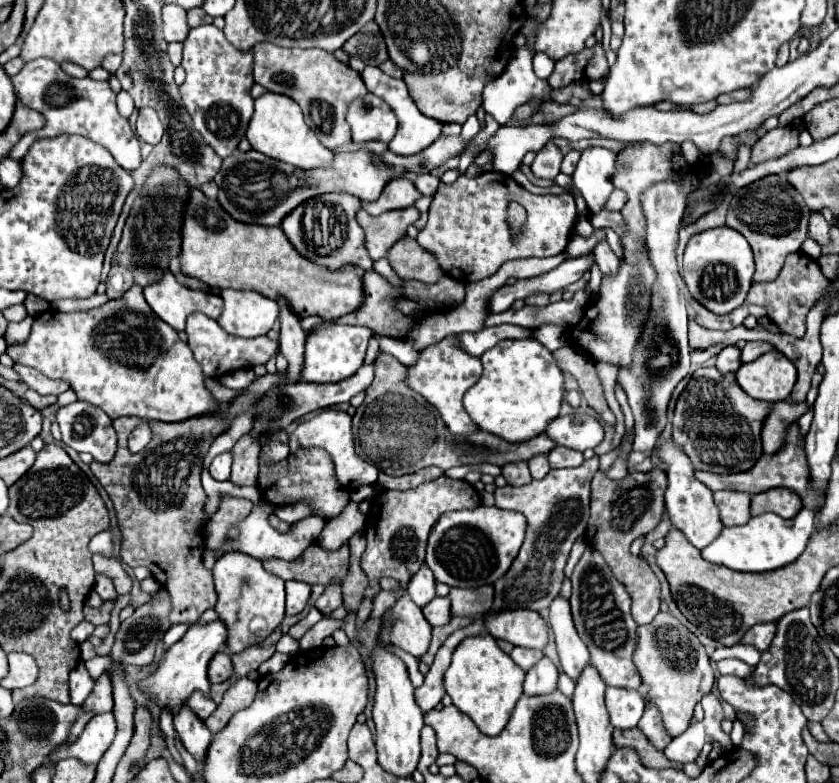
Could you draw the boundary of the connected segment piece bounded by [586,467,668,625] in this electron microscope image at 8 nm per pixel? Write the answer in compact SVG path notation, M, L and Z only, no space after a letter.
M658 467L646 473L628 473L624 479L614 481L608 479L604 472L598 470L592 479L592 495L590 495L590 521L586 529L586 541L602 553L606 563L610 565L614 577L626 585L632 597L632 617L638 625L644 625L656 617L660 607L660 581L650 569L648 561L642 557L634 557L630 553L630 545L640 535L652 531L662 515L664 515L664 491L668 479L666 473Z

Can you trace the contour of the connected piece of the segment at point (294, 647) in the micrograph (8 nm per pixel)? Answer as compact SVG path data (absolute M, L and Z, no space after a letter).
M282 637L280 641L278 641L278 645L276 645L276 651L278 653L294 653L294 651L298 651L300 649L300 645L298 645L298 641L296 639L292 639L292 637Z

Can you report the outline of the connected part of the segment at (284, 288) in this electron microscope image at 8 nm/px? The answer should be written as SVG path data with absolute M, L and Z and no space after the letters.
M196 187L190 189L188 203L184 205L180 241L182 273L210 287L256 289L272 299L276 299L276 293L284 293L300 317L318 315L324 321L332 321L360 307L362 281L354 265L338 271L320 269L320 265L312 265L292 249L280 227L236 221L216 199L208 199Z

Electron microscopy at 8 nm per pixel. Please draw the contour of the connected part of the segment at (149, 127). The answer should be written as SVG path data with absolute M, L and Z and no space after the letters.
M140 109L138 121L136 121L136 133L142 141L156 145L164 135L164 125L158 119L158 113L154 109Z

